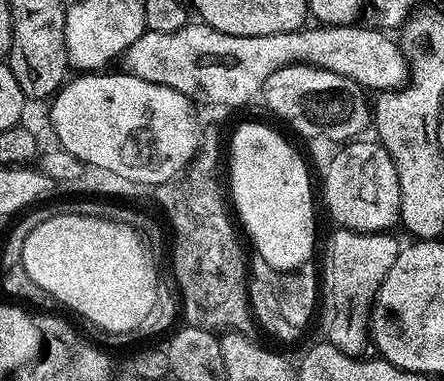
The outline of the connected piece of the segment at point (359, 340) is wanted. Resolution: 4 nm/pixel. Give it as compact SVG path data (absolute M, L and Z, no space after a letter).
M343 228L333 231L324 250L324 270L322 268L322 314L324 310L324 322L328 325L326 341L343 354L360 356L370 346L372 306L376 294L402 246L388 232L360 234Z

